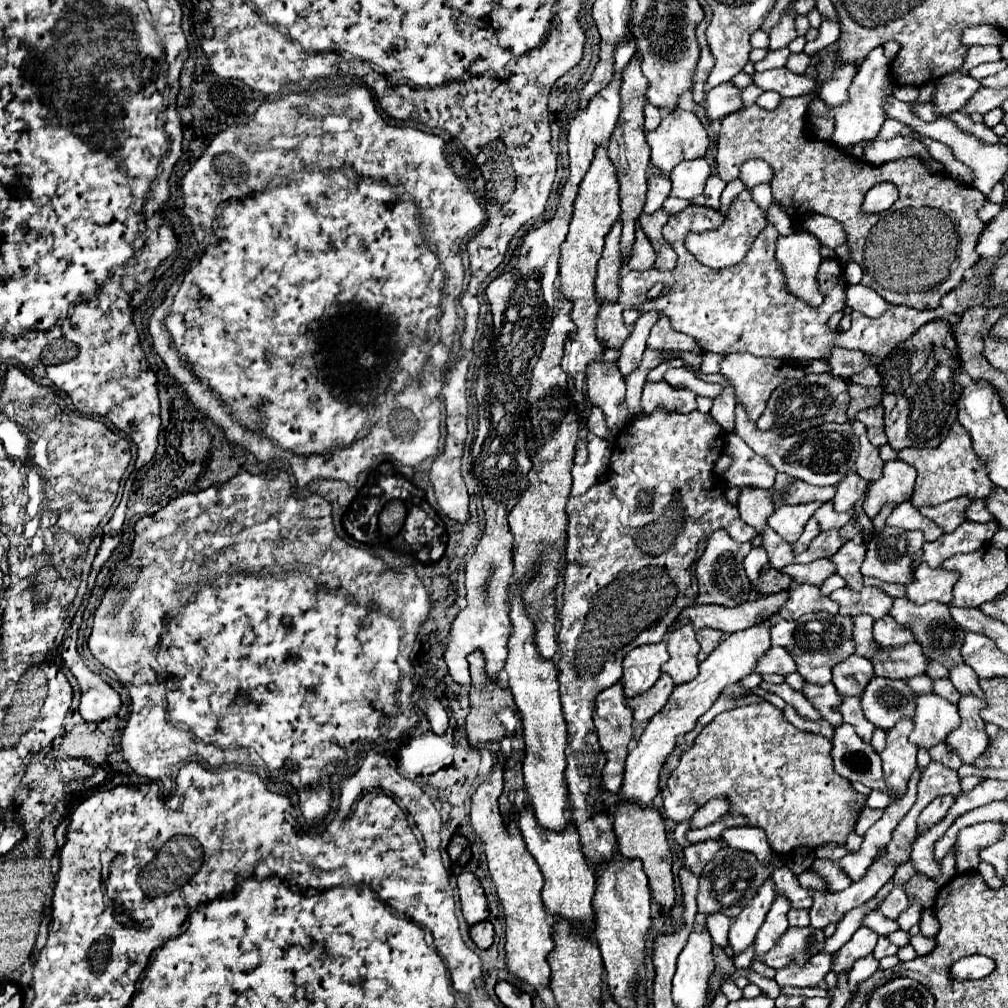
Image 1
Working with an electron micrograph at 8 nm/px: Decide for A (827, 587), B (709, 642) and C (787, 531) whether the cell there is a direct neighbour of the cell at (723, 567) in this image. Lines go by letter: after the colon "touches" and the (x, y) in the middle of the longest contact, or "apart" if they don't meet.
A: apart
B: apart
C: apart

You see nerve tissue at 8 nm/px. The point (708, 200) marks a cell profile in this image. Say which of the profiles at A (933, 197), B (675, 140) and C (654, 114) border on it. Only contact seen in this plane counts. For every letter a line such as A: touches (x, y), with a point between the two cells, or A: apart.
A: touches (721, 179)
B: apart
C: apart

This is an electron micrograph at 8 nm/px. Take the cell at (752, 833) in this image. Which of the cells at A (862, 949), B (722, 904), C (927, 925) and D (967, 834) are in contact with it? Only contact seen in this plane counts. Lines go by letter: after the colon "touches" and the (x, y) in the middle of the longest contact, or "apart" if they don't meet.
A: apart
B: touches (748, 852)
C: apart
D: apart

